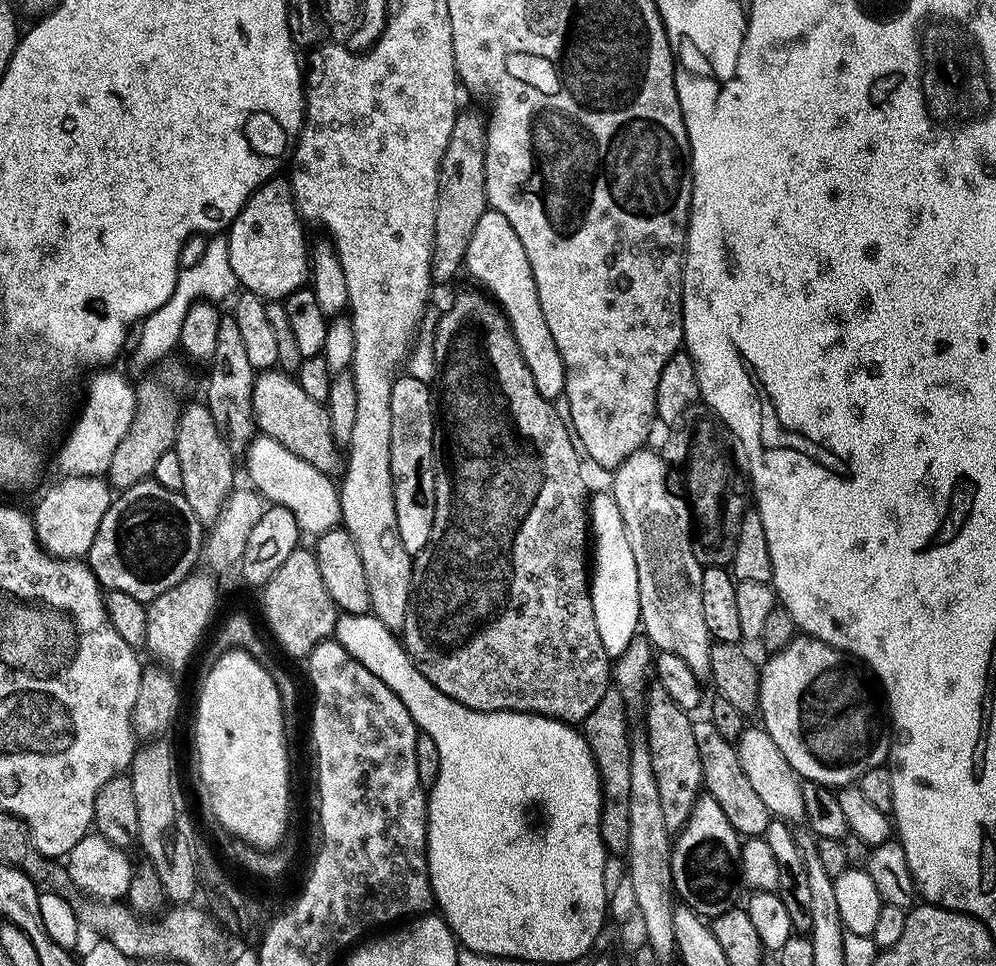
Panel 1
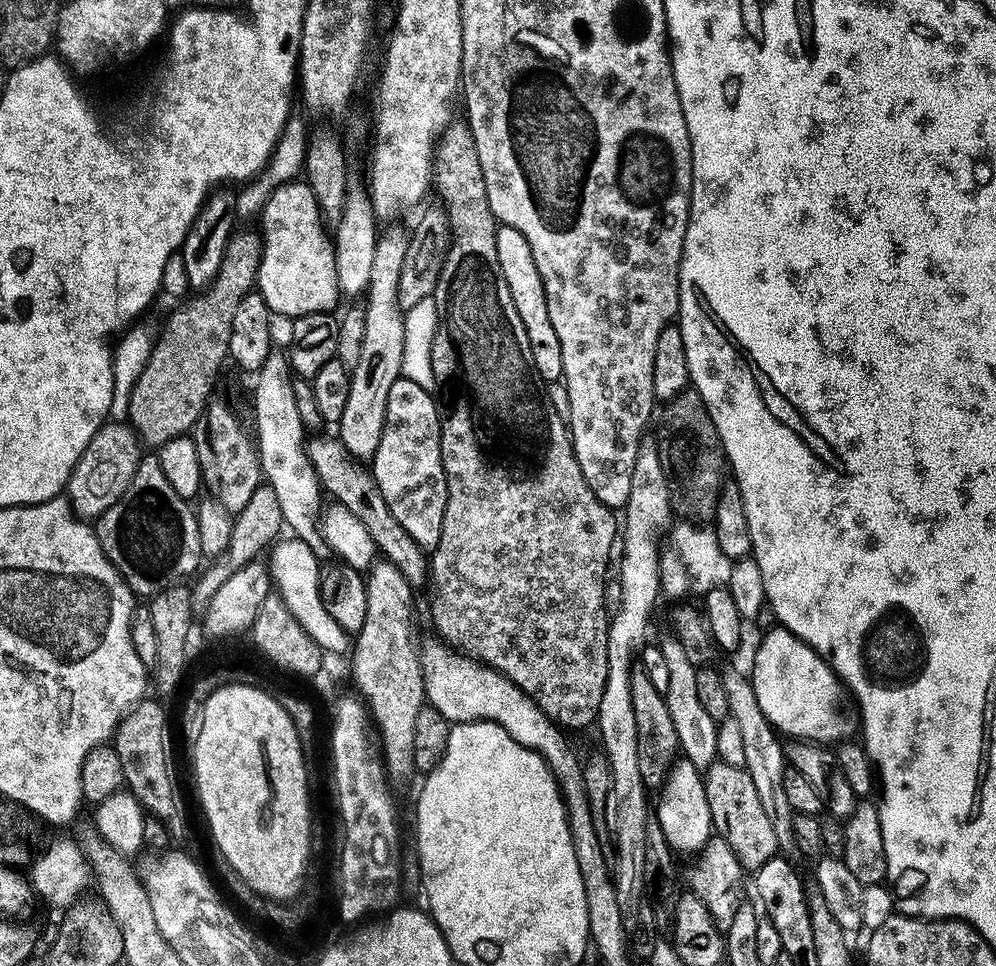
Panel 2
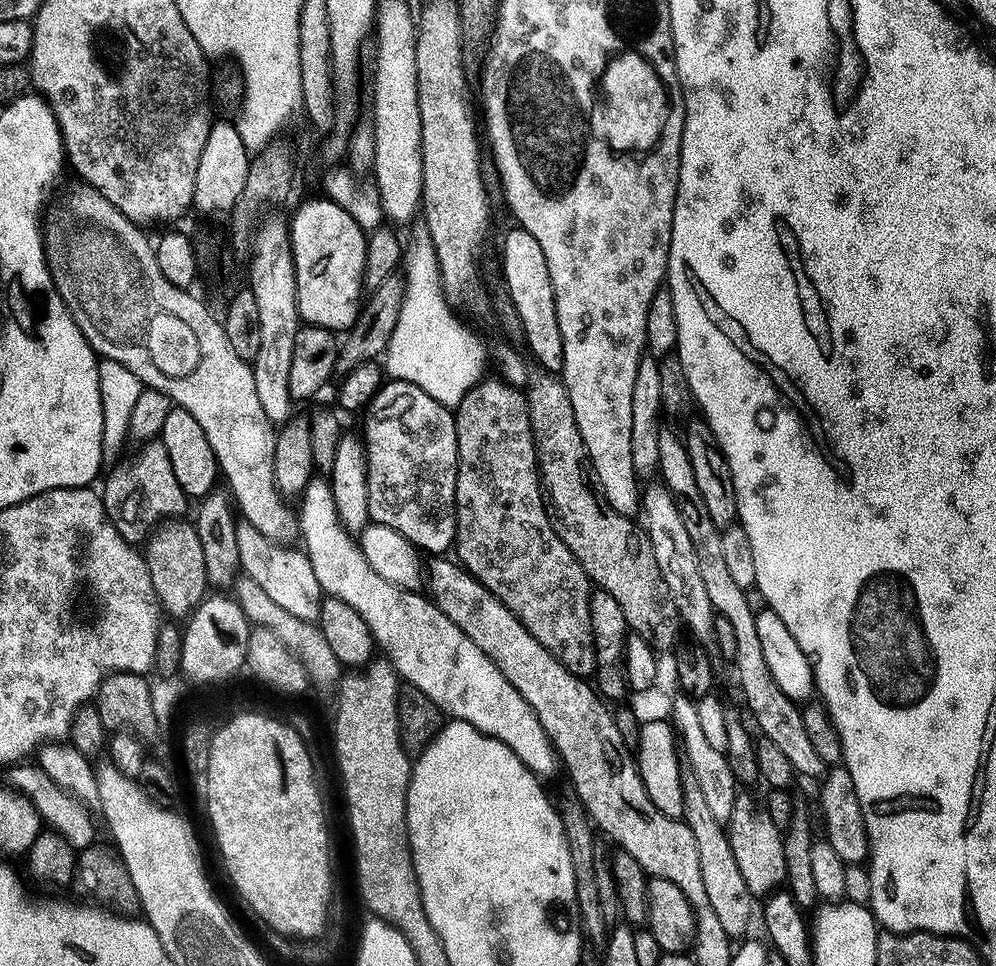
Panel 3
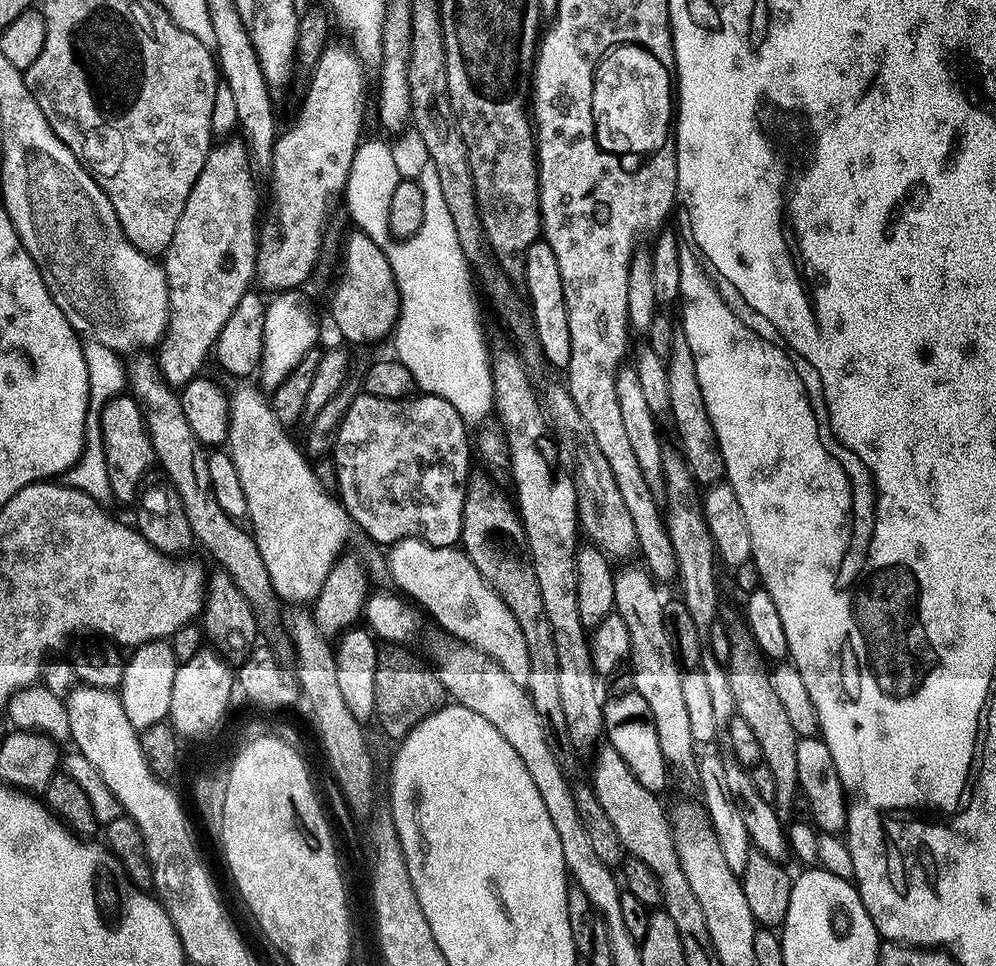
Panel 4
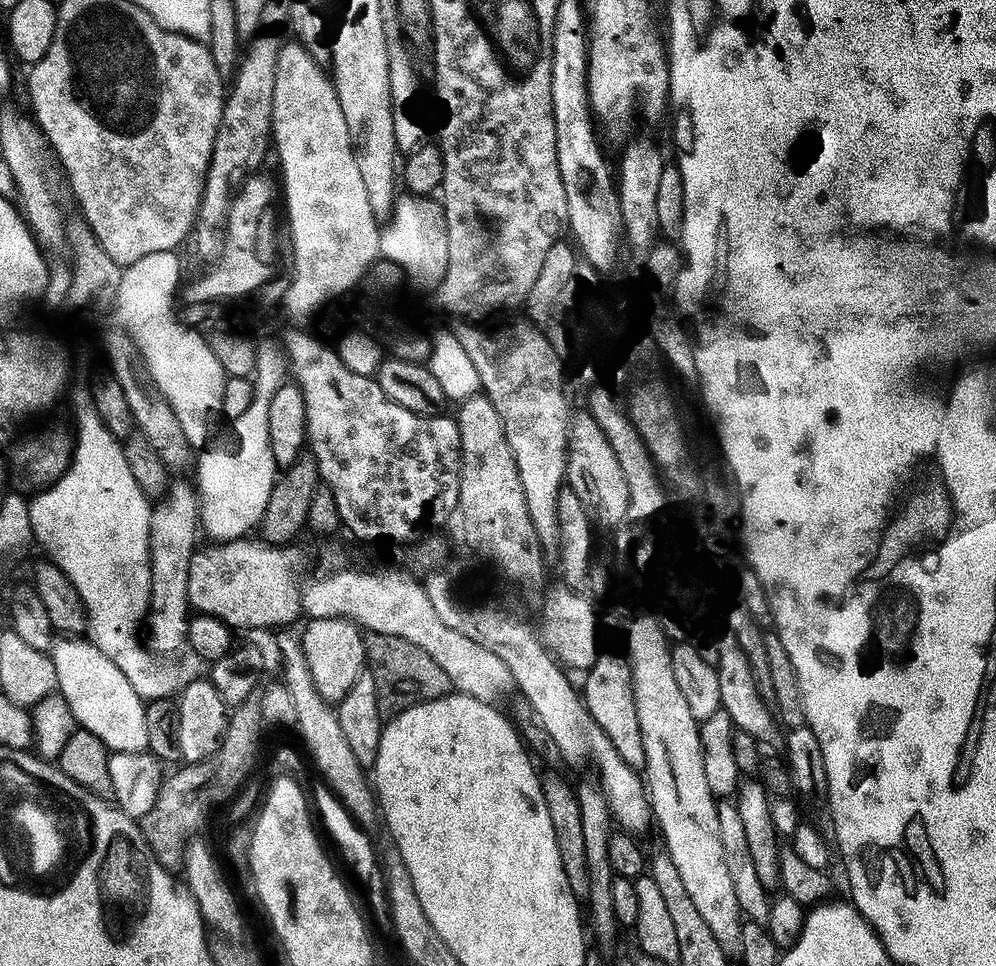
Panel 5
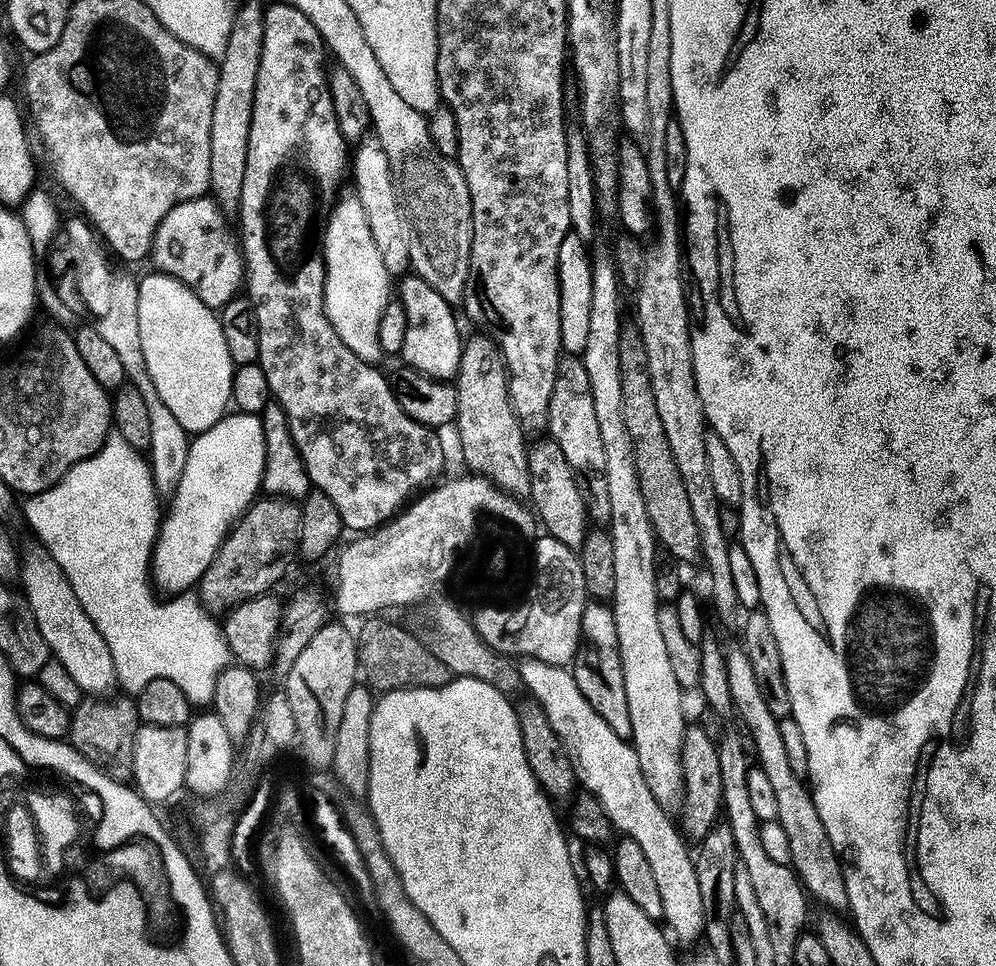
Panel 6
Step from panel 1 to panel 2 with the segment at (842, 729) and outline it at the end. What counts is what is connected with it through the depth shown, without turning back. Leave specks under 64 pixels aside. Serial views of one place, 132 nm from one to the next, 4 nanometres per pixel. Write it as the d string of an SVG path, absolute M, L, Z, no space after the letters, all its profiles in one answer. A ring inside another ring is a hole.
M783 626L767 629L752 656L750 679L762 714L777 733L796 742L836 746L857 735L862 721L855 703L844 701L846 688L831 664Z

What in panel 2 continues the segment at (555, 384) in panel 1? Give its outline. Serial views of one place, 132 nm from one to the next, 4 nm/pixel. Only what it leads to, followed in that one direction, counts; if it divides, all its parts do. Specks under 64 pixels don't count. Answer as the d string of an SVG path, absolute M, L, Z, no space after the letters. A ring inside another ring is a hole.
M503 226L496 229L498 242L498 266L502 266L502 278L506 278L506 286L510 286L510 298L514 298L514 306L518 306L518 318L522 318L522 326L526 326L526 338L530 338L530 350L534 354L536 374L541 381L559 381L564 375L562 370L562 346L558 343L558 334L550 323L550 314L546 312L546 290L542 286L542 274L538 274L538 266L534 266L534 254L530 254L530 242L518 234L518 230Z

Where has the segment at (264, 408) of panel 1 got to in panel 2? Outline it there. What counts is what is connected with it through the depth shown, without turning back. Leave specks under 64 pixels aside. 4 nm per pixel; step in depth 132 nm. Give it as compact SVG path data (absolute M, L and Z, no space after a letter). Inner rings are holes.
M318 436L314 439L311 437L305 448L308 461L319 478L321 489L327 495L332 494L337 503L346 506L370 530L370 538L374 541L377 551L398 566L409 585L419 588L423 583L426 584L430 576L427 553L402 530L402 524L390 513L390 508L386 505L386 500L382 497L371 471L355 461L337 437Z

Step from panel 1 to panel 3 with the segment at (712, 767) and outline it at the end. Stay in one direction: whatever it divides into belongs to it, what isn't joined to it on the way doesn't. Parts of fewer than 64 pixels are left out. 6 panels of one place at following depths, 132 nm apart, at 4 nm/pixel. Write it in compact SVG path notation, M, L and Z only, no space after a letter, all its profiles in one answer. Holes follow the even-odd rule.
M741 791L734 802L734 810L730 810L730 818L726 825L730 850L734 850L734 859L738 861L738 870L746 887L754 898L767 898L777 891L786 881L786 850L784 849L784 832L774 826L773 819L765 805L755 800L750 793Z

